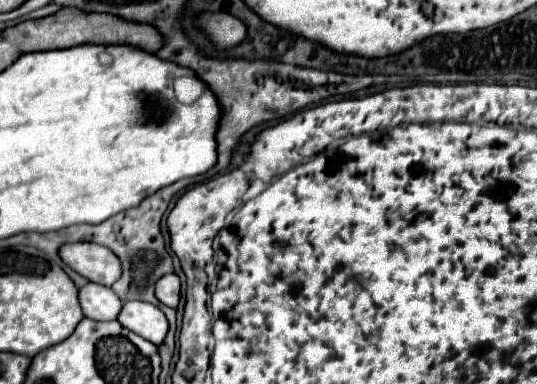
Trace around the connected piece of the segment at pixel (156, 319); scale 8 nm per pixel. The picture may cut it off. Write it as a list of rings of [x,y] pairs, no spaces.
[[[130,300],[130,302],[124,302],[120,314],[118,314],[118,322],[136,332],[138,336],[150,340],[152,344],[160,346],[168,332],[168,322],[166,322],[166,316],[162,314],[162,310],[158,306],[150,306],[142,300]]]

